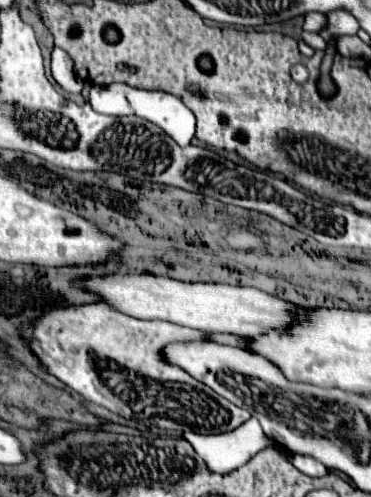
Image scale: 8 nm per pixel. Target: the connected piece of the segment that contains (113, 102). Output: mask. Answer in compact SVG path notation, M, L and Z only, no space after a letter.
M109 84L109 86L91 86L89 90L89 104L99 114L109 116L129 116L135 114L139 118L145 118L157 126L163 128L179 146L187 146L191 138L195 136L195 116L193 112L173 94L163 90L141 90L127 84Z

